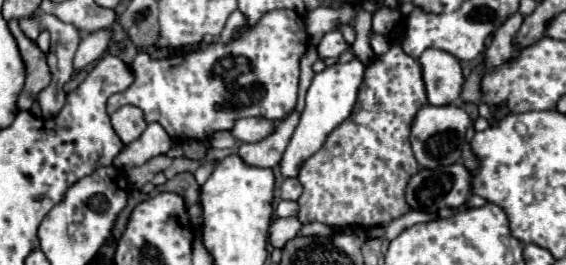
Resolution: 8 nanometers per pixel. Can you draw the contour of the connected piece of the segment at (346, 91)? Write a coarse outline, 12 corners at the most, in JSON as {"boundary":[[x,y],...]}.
{"boundary":[[364,65],[314,75],[280,161],[284,177],[352,113]]}

